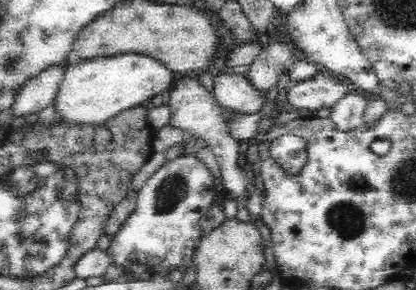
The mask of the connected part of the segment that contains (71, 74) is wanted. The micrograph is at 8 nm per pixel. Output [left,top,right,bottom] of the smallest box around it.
[54,53,173,126]

